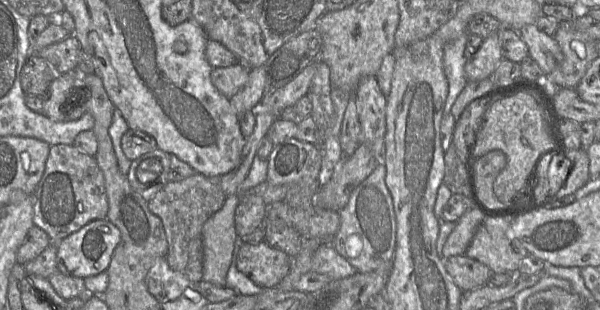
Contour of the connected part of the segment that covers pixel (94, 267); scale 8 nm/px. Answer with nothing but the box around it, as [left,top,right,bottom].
[56,219,120,278]

